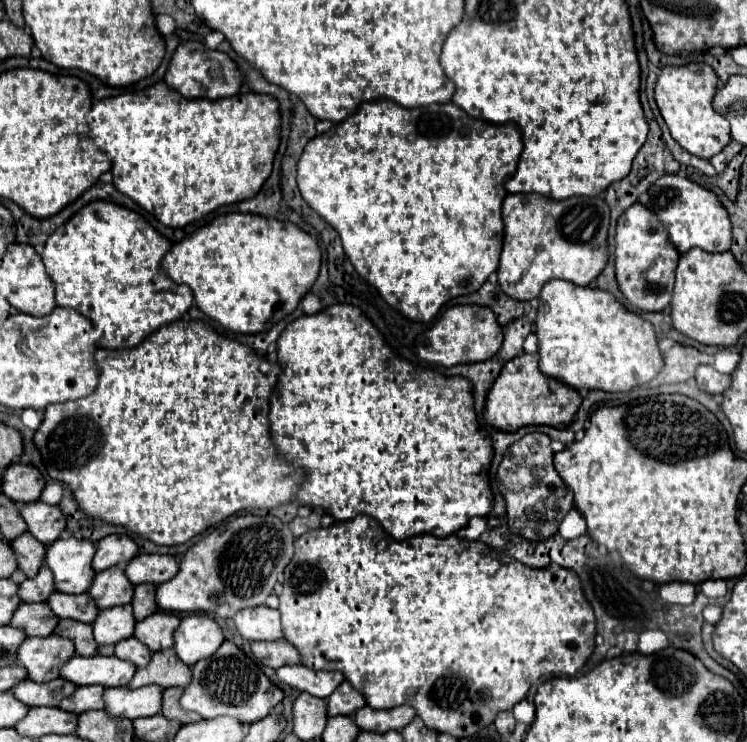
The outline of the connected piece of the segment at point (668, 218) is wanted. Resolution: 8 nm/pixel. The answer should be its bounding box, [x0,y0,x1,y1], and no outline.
[645,176,731,254]

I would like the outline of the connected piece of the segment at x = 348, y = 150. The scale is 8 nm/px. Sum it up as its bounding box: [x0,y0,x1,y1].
[297,100,523,322]

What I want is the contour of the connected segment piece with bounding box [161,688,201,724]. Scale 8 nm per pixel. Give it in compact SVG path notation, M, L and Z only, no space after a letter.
M167 688L163 692L163 710L161 710L161 714L165 714L169 720L179 720L181 724L199 722L201 716L197 712L187 712L179 706L181 694L183 694L183 688Z

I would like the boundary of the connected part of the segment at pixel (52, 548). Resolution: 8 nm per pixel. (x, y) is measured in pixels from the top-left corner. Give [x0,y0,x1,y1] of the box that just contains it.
[45,538,95,594]

